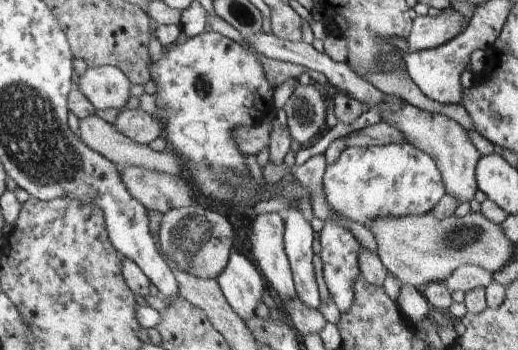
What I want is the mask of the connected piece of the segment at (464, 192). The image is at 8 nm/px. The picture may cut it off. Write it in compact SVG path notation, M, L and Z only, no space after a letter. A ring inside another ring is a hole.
M402 102L395 110L384 110L381 113L381 121L397 128L404 135L403 139L406 142L410 142L419 150L425 150L434 157L434 161L441 170L448 194L453 195L460 203L473 199L478 189L475 169L482 155L472 143L465 127L448 116L421 110L408 102Z

